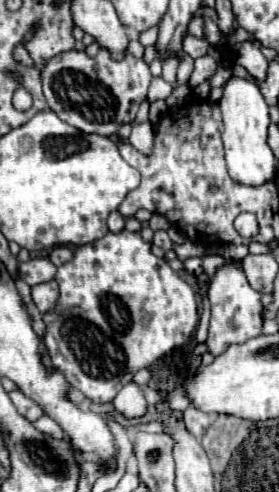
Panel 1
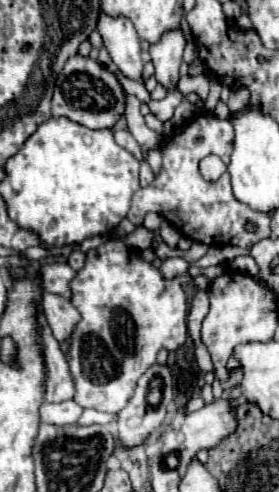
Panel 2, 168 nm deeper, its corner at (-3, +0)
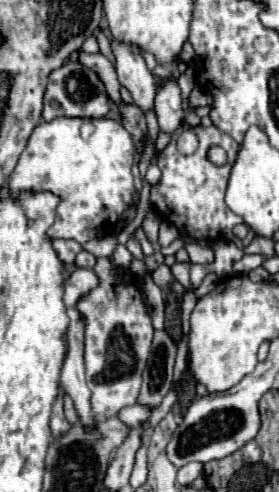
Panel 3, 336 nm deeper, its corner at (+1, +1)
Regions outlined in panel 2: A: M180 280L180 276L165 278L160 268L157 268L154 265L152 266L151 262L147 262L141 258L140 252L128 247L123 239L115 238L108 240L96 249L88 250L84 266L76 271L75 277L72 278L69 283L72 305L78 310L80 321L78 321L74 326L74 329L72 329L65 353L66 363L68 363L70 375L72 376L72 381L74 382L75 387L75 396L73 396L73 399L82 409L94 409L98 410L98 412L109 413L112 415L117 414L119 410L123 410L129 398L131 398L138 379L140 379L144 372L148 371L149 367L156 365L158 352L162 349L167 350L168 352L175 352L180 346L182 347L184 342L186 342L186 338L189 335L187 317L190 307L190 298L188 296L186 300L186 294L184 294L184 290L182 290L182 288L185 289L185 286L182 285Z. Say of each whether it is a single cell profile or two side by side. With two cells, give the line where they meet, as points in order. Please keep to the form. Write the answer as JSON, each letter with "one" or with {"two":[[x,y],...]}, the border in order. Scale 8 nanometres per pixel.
{"A":"one"}

